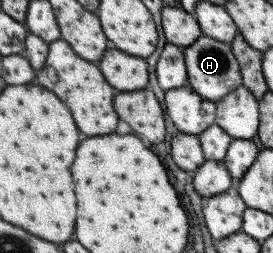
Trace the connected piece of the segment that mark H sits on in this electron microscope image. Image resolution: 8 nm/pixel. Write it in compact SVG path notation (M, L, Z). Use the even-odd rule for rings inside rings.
M201 34L190 46L182 48L182 52L185 70L188 72L186 86L204 100L215 103L241 85L239 66L229 43L218 42Z

